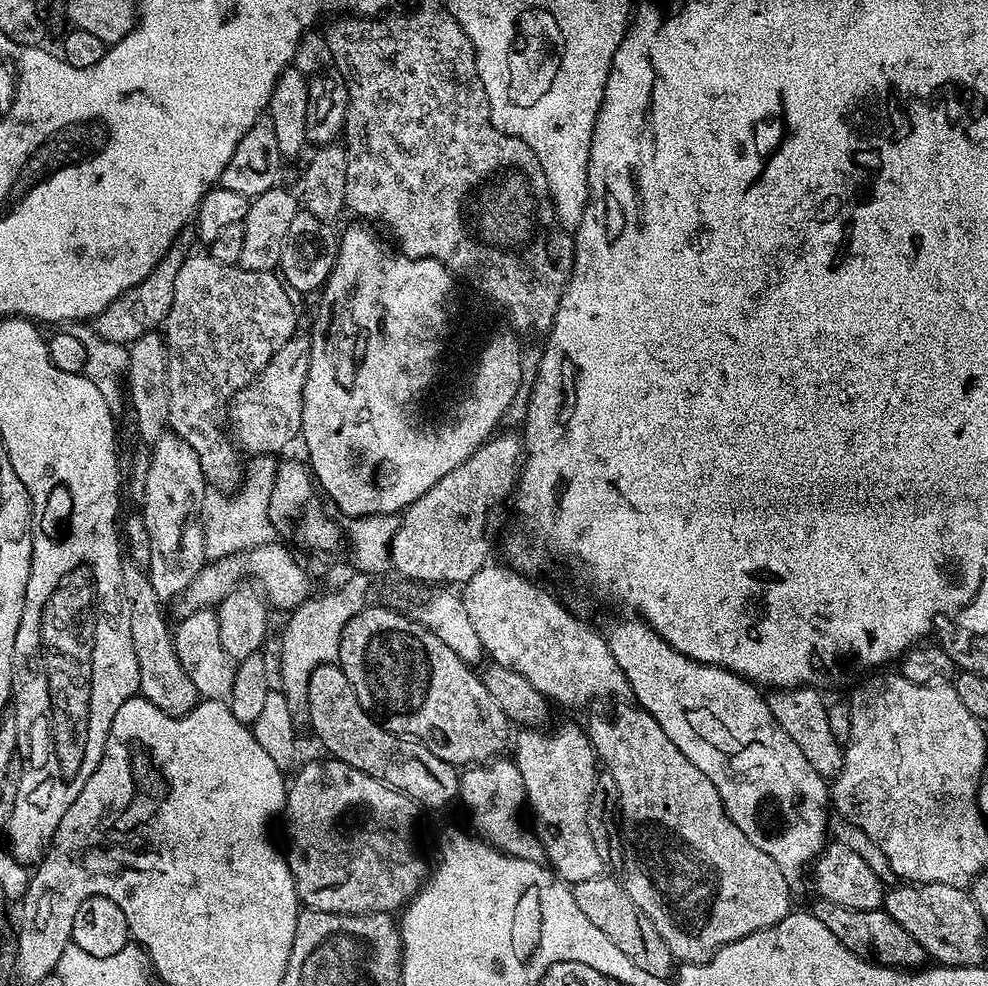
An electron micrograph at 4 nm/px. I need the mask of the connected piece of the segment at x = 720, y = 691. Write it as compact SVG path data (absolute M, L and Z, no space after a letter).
M632 619L636 620L620 620L617 624L610 625L608 632L606 631L606 639L618 666L624 671L624 677L628 679L631 695L636 695L635 703L645 712L649 712L654 718L654 722L658 722L658 726L662 726L662 730L666 730L666 738L670 738L674 742L674 746L678 746L678 750L682 750L682 754L686 754L686 758L690 758L690 762L694 762L694 766L698 766L698 770L702 770L702 774L706 774L706 778L710 778L710 782L714 782L724 807L727 808L728 815L738 826L738 830L742 830L742 834L746 834L746 838L750 838L750 842L754 846L758 846L758 850L762 850L770 858L774 858L778 870L782 870L782 874L787 880L796 882L800 871L804 868L804 863L806 863L806 868L806 865L811 863L816 854L826 846L828 817L830 815L830 809L828 809L828 804L830 808L829 781L820 776L818 770L814 770L814 766L810 766L810 762L806 762L806 757L802 755L802 750L798 750L798 745L790 739L790 734L786 734L786 730L782 730L782 726L778 726L774 714L770 714L770 706L765 693L751 680L745 680L743 676L737 676L735 672L729 672L728 669L715 664L700 664L697 660L692 660L686 654L671 648L650 625L644 623L643 619Z

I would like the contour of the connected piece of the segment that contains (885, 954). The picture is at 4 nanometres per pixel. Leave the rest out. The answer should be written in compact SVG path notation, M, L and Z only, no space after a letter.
M819 898L813 901L810 905L812 916L818 918L818 922L822 922L822 926L826 926L826 930L830 930L830 934L834 934L834 938L846 946L846 950L862 957L869 956L875 963L885 964L887 968L916 970L925 963L922 946L918 946L918 942L914 942L914 938L910 938L910 934L906 934L906 930L902 930L902 926L898 926L888 912L880 908L850 910L846 906L838 906L838 902Z

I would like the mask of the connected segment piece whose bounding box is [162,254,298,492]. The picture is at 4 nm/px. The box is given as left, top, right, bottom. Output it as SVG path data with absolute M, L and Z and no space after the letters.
M211 254L185 255L178 270L178 282L174 282L174 302L162 325L162 335L168 341L168 428L190 442L198 454L205 481L221 491L235 489L242 478L241 453L225 428L225 405L264 369L266 362L270 362L270 358L286 346L291 336L297 335L296 308L288 296L292 297L276 272L251 272L235 264L218 262Z

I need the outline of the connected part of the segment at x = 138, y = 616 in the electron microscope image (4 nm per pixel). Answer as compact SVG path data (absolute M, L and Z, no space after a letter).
M125 559L122 566L122 586L130 602L130 638L134 638L134 655L138 658L139 695L154 702L154 706L166 714L184 716L198 703L198 693L194 682L190 682L186 670L182 670L178 662L172 641L174 632L170 624L168 628L168 620L164 617L165 605L158 598L154 586L150 586L147 571L130 559Z

